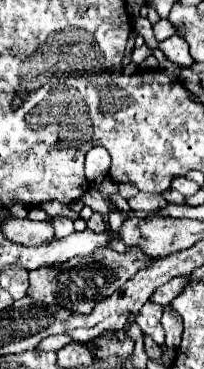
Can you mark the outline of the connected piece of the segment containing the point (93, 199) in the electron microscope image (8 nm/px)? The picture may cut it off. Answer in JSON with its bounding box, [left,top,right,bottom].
[80,187,121,215]

